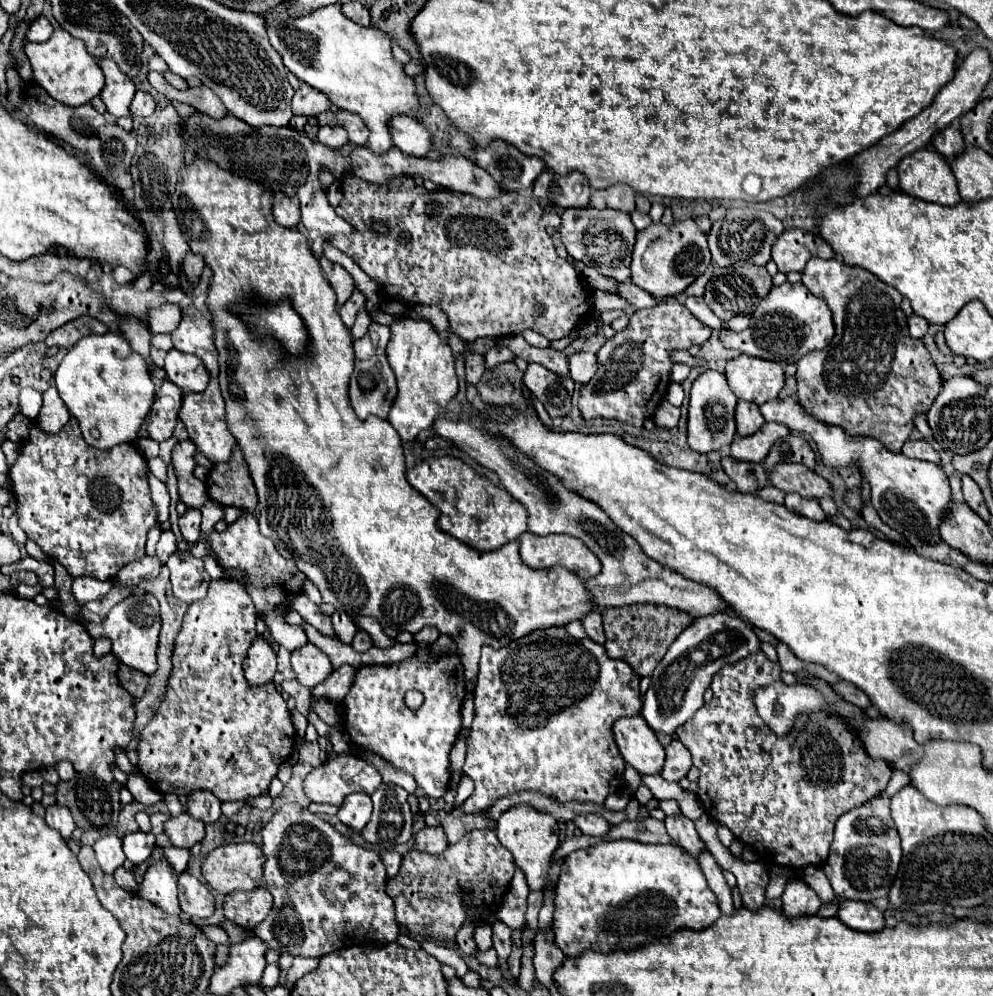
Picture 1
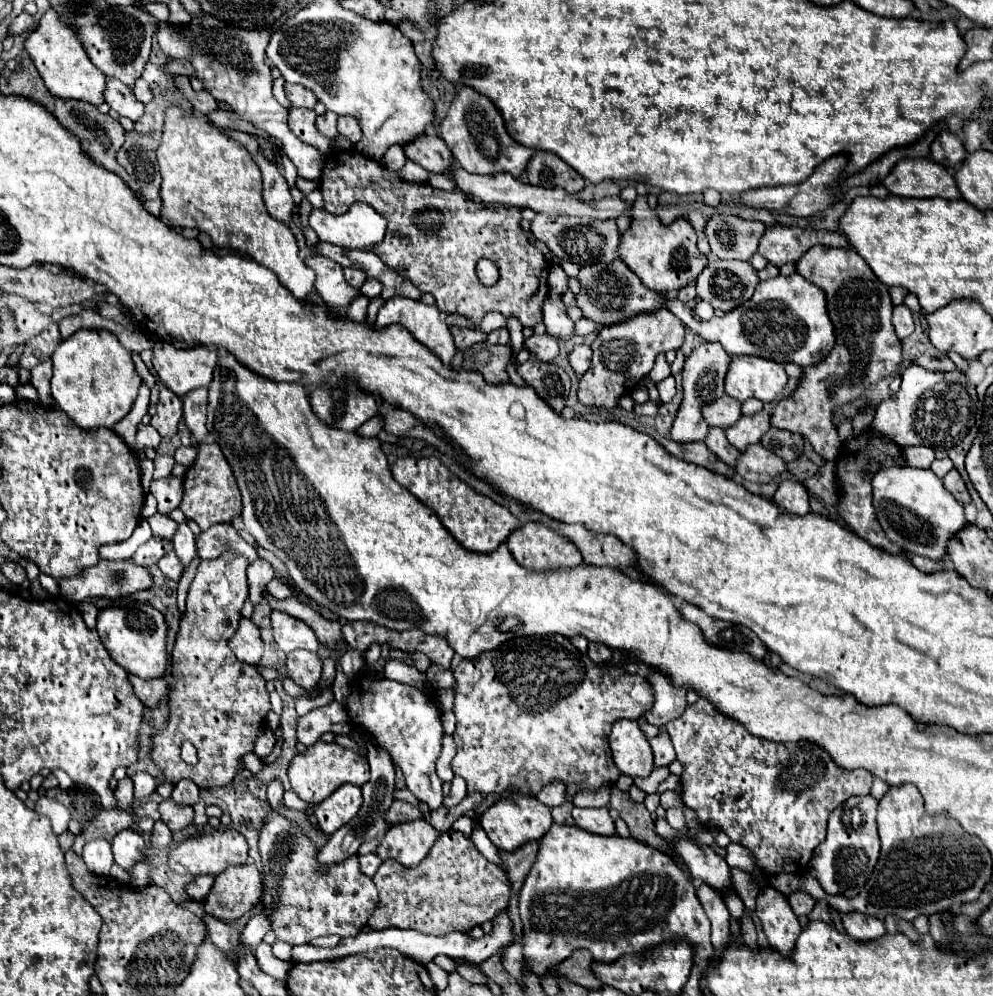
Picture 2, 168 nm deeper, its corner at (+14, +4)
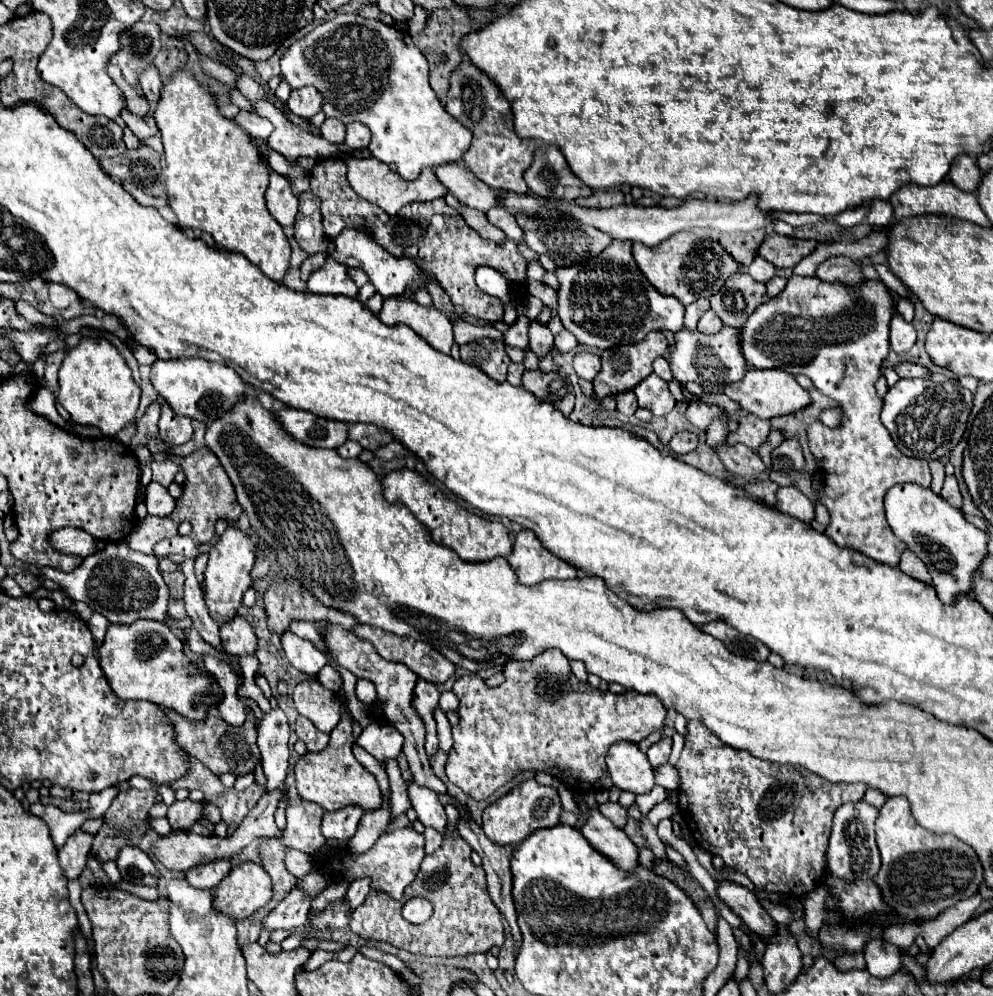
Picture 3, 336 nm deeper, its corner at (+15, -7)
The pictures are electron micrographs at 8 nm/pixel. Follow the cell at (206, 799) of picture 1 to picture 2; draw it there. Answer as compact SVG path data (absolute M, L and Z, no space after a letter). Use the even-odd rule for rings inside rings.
M183 779L183 781L179 781L179 783L175 785L171 799L179 801L179 803L185 803L185 805L195 805L195 803L199 801L199 793L201 793L201 791L199 791L199 787L197 787L193 781Z

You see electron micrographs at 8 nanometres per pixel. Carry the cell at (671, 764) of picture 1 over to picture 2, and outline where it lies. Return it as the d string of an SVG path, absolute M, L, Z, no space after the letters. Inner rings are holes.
M659 733L657 737L649 739L653 755L655 755L655 767L667 767L675 761L675 749L669 741L669 733Z

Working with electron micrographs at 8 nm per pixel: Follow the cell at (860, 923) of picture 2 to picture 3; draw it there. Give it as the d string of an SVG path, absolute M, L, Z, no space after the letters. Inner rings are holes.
M870 938L864 944L864 958L866 958L868 972L872 976L888 978L888 976L896 974L902 968L900 948L886 942L884 938Z

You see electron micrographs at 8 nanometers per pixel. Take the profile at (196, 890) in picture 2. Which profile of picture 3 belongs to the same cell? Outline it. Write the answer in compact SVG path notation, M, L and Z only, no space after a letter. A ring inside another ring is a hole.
M218 860L212 864L202 864L202 868L190 868L186 872L186 880L192 888L198 890L214 890L230 872L230 862Z

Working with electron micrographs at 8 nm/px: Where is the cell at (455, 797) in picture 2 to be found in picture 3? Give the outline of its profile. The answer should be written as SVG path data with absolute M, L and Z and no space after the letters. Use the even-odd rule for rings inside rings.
M446 804L444 810L448 816L448 828L442 846L424 858L416 880L404 890L402 900L390 898L384 890L372 890L364 904L352 912L350 930L354 934L370 942L388 942L396 948L424 956L466 956L504 944L502 916L486 892L486 874L482 866L476 866L470 860L472 848L458 834L460 814L454 804ZM414 896L426 898L434 906L432 918L418 926L402 918L404 902Z

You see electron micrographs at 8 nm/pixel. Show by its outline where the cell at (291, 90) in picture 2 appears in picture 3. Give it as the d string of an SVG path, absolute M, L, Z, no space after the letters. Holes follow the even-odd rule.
M308 86L300 90L292 90L286 106L296 116L304 116L310 120L316 112L320 112L320 94L316 92L316 88L308 88Z

